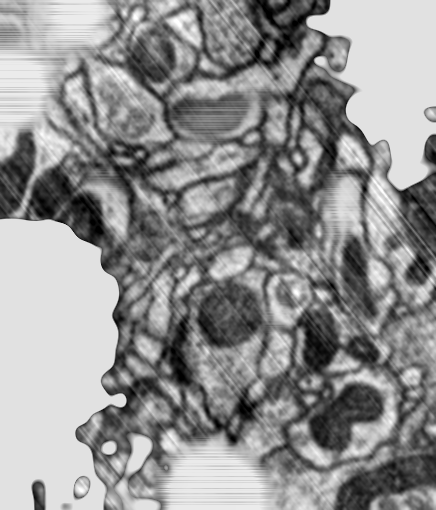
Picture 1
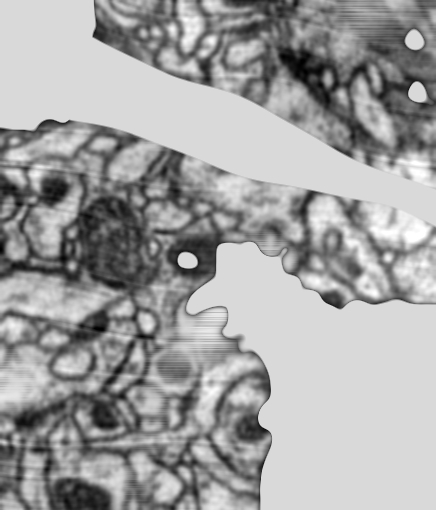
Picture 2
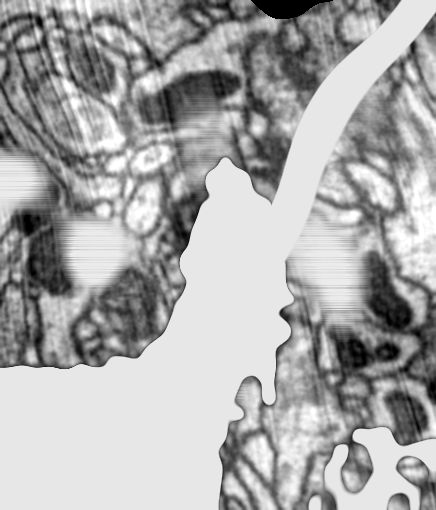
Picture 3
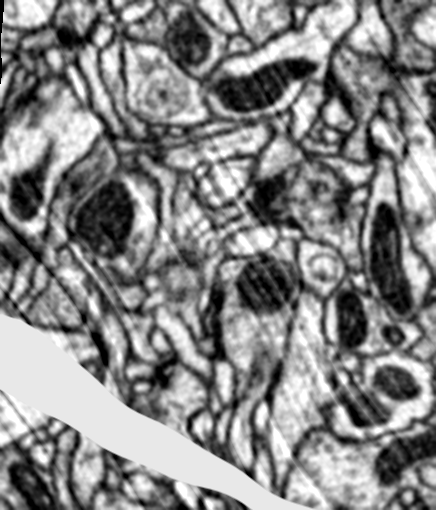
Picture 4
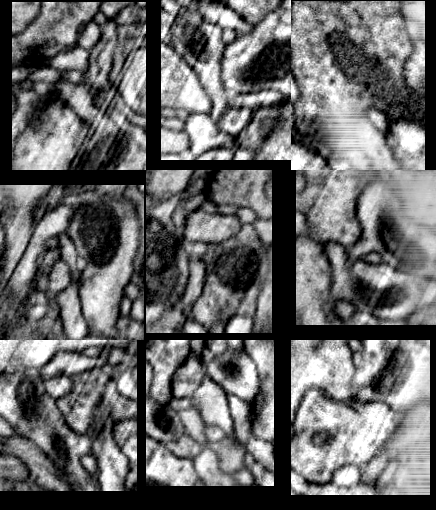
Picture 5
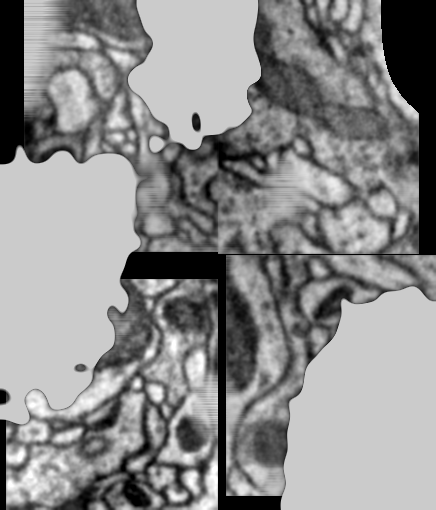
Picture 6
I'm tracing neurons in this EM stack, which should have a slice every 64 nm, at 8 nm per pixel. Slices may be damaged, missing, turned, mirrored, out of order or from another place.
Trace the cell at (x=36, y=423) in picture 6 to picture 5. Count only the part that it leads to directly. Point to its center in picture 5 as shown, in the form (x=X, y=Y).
(x=70, y=364)

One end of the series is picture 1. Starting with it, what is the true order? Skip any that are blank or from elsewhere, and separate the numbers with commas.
1, 4, 3, 5, 2, 6

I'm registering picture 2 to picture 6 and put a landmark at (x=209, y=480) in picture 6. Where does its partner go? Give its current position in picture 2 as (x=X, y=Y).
(x=183, y=411)

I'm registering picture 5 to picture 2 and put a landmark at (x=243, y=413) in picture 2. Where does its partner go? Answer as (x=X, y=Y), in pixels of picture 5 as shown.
(x=313, y=422)

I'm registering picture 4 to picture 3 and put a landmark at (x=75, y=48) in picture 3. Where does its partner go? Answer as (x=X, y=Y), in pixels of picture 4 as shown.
(x=179, y=27)

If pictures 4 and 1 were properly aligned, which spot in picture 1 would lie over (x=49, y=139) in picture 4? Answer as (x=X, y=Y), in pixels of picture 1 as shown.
(x=24, y=150)

